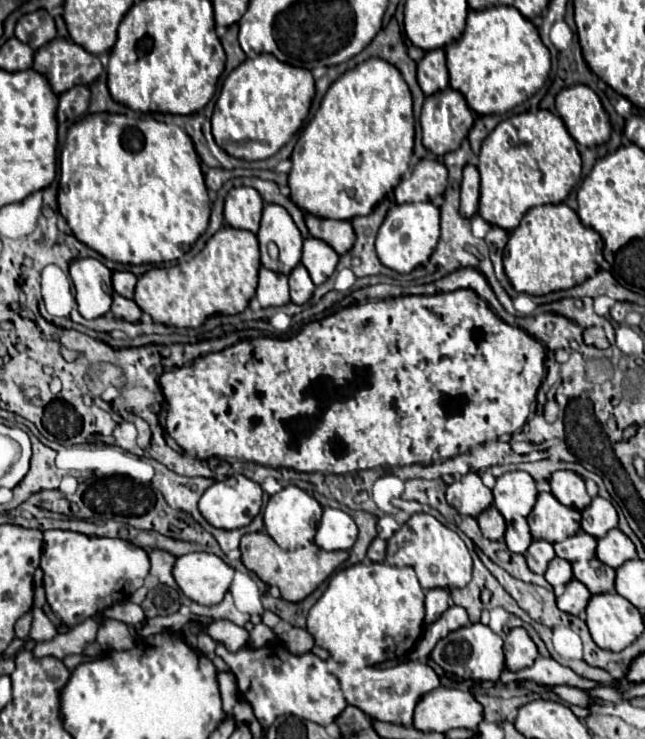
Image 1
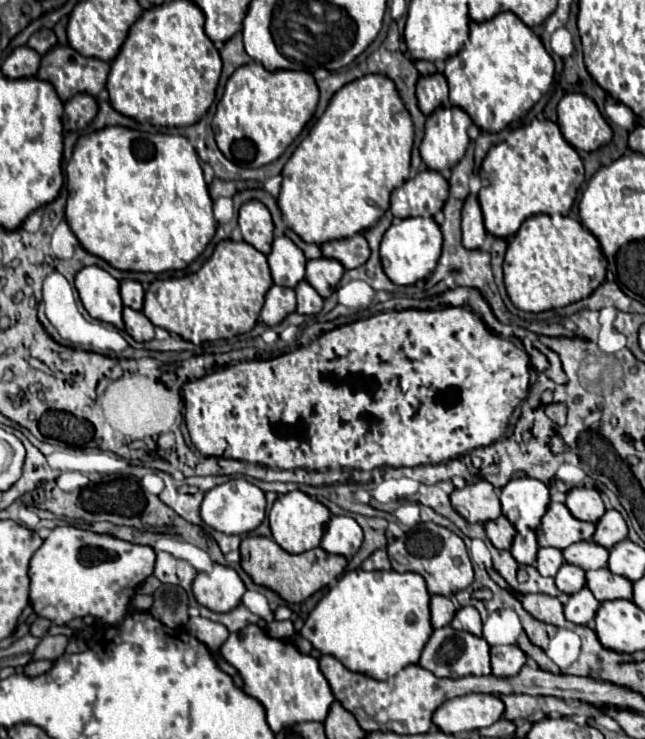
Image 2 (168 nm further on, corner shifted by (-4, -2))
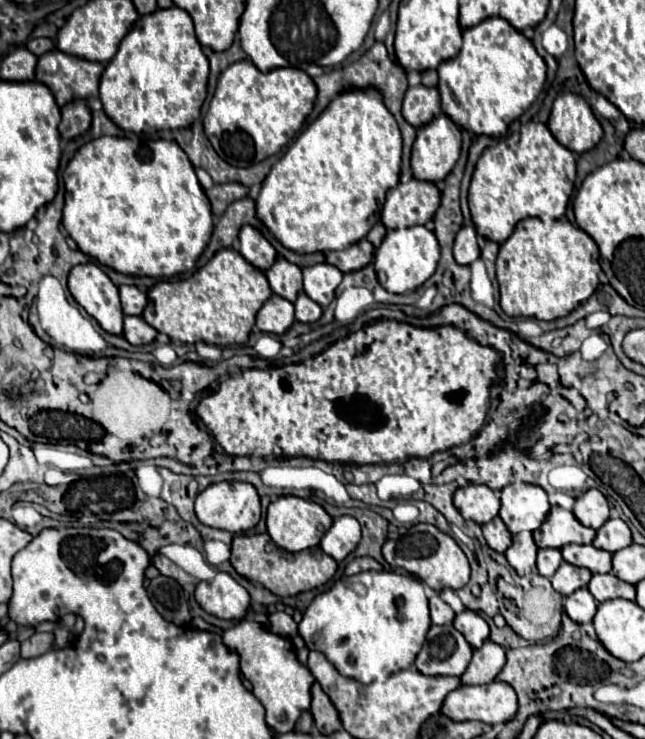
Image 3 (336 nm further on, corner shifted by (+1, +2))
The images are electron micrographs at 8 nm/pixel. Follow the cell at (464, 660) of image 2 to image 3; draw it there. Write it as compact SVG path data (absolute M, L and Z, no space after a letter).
M431 625L427 641L415 659L415 667L425 675L461 677L473 657L473 647L453 625Z

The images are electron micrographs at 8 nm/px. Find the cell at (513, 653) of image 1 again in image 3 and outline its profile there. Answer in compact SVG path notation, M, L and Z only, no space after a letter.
M485 641L481 649L473 651L473 659L469 663L469 669L461 675L461 681L465 685L485 685L495 681L499 671L505 667L507 655L505 649L493 641Z

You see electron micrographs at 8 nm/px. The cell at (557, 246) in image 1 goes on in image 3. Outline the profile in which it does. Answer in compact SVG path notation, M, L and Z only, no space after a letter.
M527 217L517 223L513 235L499 249L499 303L511 317L551 321L567 315L595 293L599 271L599 249L583 229L563 219L541 221L539 217Z

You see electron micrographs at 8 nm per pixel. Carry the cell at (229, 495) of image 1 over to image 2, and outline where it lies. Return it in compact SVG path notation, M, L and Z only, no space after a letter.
M230 479L214 489L210 489L204 495L204 501L200 505L200 517L206 525L210 525L212 529L226 533L226 535L246 535L250 531L254 531L266 517L266 499L264 493L248 483L246 479Z

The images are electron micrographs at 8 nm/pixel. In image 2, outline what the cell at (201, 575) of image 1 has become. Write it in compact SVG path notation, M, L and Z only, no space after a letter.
M214 563L210 573L196 575L192 591L200 605L216 613L226 613L240 605L246 587L232 567Z

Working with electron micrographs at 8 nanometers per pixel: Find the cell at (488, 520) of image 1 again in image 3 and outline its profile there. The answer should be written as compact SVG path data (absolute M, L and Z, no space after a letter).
M493 517L489 523L481 525L483 527L483 537L491 549L497 553L505 553L505 549L511 545L511 533L505 529L505 523L501 517Z

